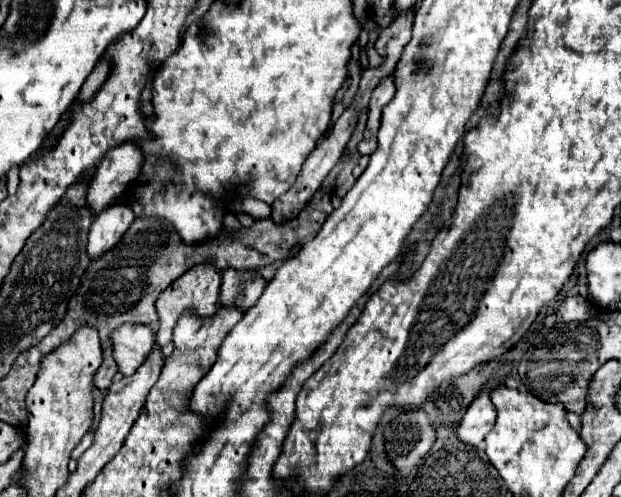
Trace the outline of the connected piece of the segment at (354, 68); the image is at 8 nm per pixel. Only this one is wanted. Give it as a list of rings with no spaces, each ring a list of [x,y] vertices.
[[[351,58],[351,61],[349,61],[349,65],[347,65],[347,69],[349,71],[349,77],[350,77],[350,86],[342,99],[342,104],[345,109],[353,101],[355,93],[359,87],[360,68],[361,68],[360,64],[355,59]]]

